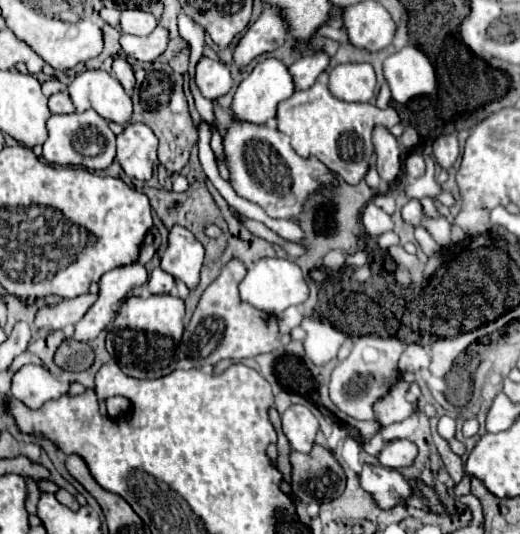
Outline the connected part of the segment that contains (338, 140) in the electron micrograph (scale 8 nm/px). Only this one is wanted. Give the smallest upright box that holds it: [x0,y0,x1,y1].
[277,73,399,185]

